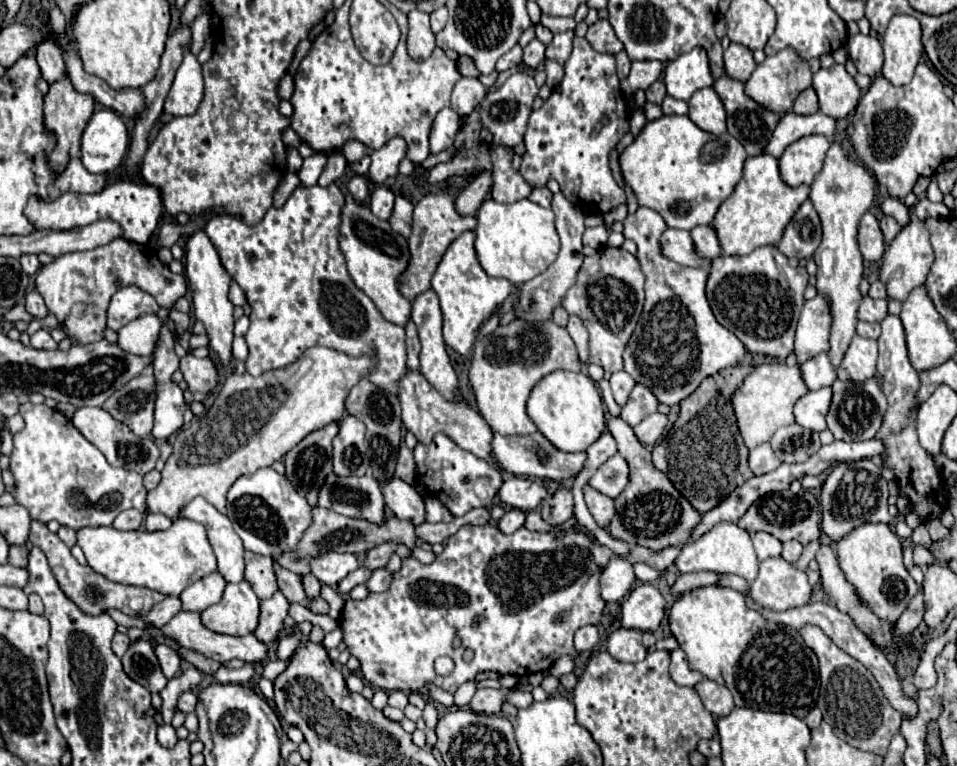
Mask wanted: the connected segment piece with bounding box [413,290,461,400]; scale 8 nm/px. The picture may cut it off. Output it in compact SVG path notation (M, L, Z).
M427 290L413 300L413 322L417 326L419 340L423 346L421 348L421 374L427 378L427 382L431 386L435 386L441 392L441 396L445 400L455 400L455 396L461 396L461 390L459 390L459 382L457 382L457 372L451 366L451 360L445 350L445 342L443 342L443 334L441 334L441 326L443 326L441 306L439 306L439 298L433 290Z

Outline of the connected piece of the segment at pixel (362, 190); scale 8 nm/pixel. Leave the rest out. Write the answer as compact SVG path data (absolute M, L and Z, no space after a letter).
M355 175L348 182L347 189L355 199L361 200L364 196L364 201L357 201L358 203L365 204L369 198L369 181L365 176Z

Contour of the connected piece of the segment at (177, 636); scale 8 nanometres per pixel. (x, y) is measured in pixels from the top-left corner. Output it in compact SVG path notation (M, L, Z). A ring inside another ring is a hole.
M179 612L179 616L175 616L169 624L165 624L161 628L161 632L171 638L177 646L185 646L185 648L191 648L191 650L197 650L201 652L203 656L207 658L213 658L217 662L229 662L233 658L239 658L243 662L261 662L263 658L267 658L269 654L269 646L261 640L257 640L253 634L249 636L225 636L225 634L217 634L217 632L211 632L209 628L205 628L201 624L201 618L197 612Z

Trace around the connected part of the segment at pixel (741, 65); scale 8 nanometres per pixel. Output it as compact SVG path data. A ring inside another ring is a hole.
M731 42L731 46L725 50L725 70L727 76L735 78L735 80L749 80L751 72L755 70L755 60L753 60L753 52L749 48L745 48L743 44L735 44Z

